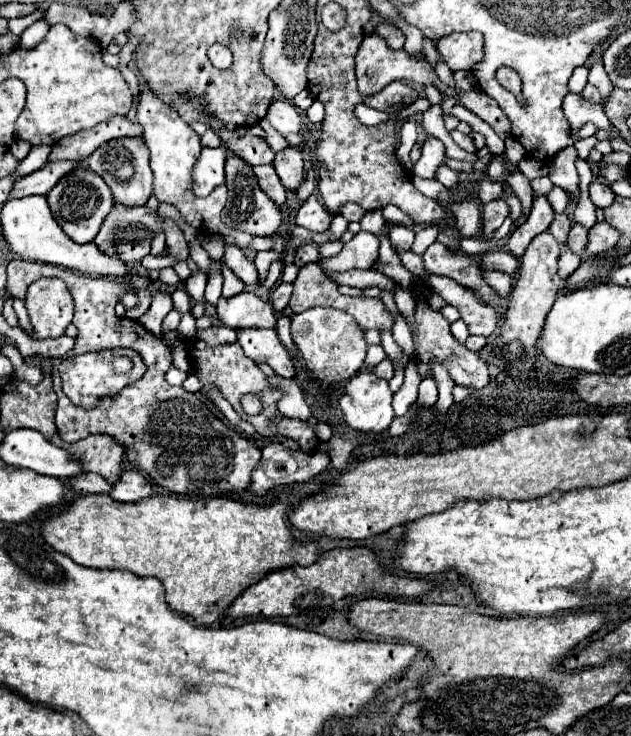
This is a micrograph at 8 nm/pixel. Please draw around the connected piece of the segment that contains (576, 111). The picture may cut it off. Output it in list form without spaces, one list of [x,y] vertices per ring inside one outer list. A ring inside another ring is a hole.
[[[567,93],[563,99],[563,111],[567,121],[571,123],[571,133],[573,139],[577,141],[579,137],[575,135],[577,129],[581,129],[585,123],[593,123],[597,125],[597,129],[603,131],[611,131],[611,123],[607,121],[607,115],[603,113],[603,105],[601,103],[591,103],[587,99],[583,99],[583,95],[579,93]]]

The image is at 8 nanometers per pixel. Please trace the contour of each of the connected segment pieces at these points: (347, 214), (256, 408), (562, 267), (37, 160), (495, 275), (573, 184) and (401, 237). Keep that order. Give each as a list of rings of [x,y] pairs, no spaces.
[[[345,205],[341,209],[341,215],[347,219],[347,221],[361,221],[363,215],[365,215],[365,209],[359,209],[359,205]]]
[[[247,395],[243,399],[243,409],[245,409],[247,415],[257,415],[262,409],[261,400],[255,395]]]
[[[569,249],[563,251],[563,253],[559,255],[559,277],[561,277],[561,279],[569,277],[569,275],[579,267],[579,263],[581,263],[581,257],[579,257],[579,255],[571,253]]]
[[[41,145],[41,147],[31,147],[29,155],[25,157],[25,161],[21,161],[21,163],[19,163],[19,167],[15,169],[15,173],[23,177],[23,175],[33,173],[35,169],[41,169],[41,167],[45,165],[45,161],[47,161],[49,153],[51,153],[51,147],[47,147],[47,145]]]
[[[484,271],[482,273],[484,280],[491,285],[499,296],[506,297],[512,289],[511,277],[499,271]]]
[[[567,147],[559,151],[549,163],[549,179],[553,181],[553,185],[561,187],[569,195],[579,191],[579,175],[575,169],[575,159],[577,159],[577,149]]]
[[[391,223],[391,229],[389,229],[389,239],[393,243],[393,249],[409,249],[413,245],[413,237],[415,233],[399,223]]]

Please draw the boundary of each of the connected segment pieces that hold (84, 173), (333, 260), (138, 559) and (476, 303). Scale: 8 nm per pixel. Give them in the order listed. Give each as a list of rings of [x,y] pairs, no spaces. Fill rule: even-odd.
[[[77,165],[71,173],[67,173],[47,193],[47,201],[49,201],[55,221],[75,243],[91,243],[113,207],[113,199],[111,199],[111,191],[109,191],[107,183],[87,165]],[[75,195],[81,195],[81,199],[75,199]]]
[[[359,231],[349,243],[345,243],[339,255],[321,259],[319,267],[325,273],[325,277],[329,277],[329,273],[369,269],[371,263],[377,259],[377,251],[379,251],[379,239],[373,233]]]
[[[319,473],[307,483],[293,485],[291,491],[283,491],[271,505],[241,503],[229,497],[211,497],[203,501],[177,499],[175,495],[155,495],[139,503],[121,503],[109,495],[79,497],[59,515],[53,515],[43,525],[45,541],[59,553],[71,557],[83,567],[95,569],[123,569],[139,577],[155,577],[167,591],[167,603],[173,611],[191,615],[199,625],[213,625],[231,603],[253,583],[275,569],[291,565],[311,565],[319,557],[317,541],[299,541],[287,527],[287,509],[293,507],[293,499],[305,499],[329,485],[329,475]]]
[[[425,273],[421,279],[433,293],[439,293],[449,305],[457,307],[461,313],[461,319],[469,327],[471,335],[483,335],[491,337],[497,329],[497,313],[491,305],[483,305],[475,293],[471,293],[467,287],[459,285],[457,281],[449,277],[441,277],[435,273]]]

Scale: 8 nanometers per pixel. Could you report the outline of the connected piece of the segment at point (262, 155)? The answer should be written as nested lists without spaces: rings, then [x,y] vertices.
[[[221,131],[219,137],[223,139],[225,145],[231,145],[233,153],[243,157],[253,167],[255,165],[263,165],[263,163],[273,163],[273,155],[275,153],[261,137],[253,137],[253,135],[235,137],[233,131]]]

